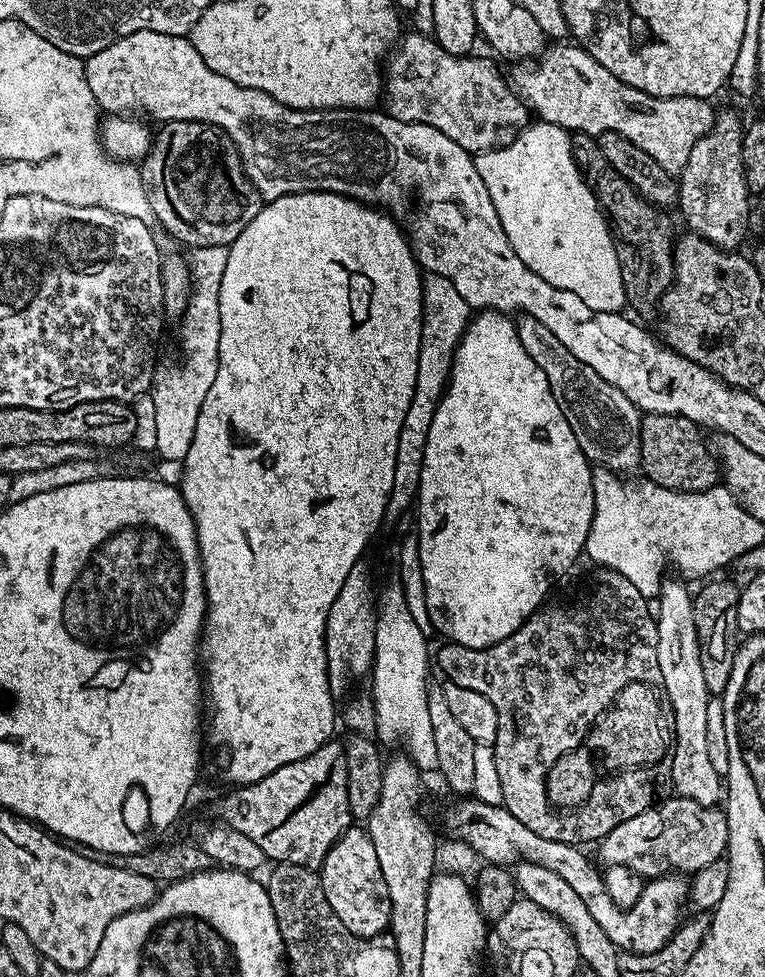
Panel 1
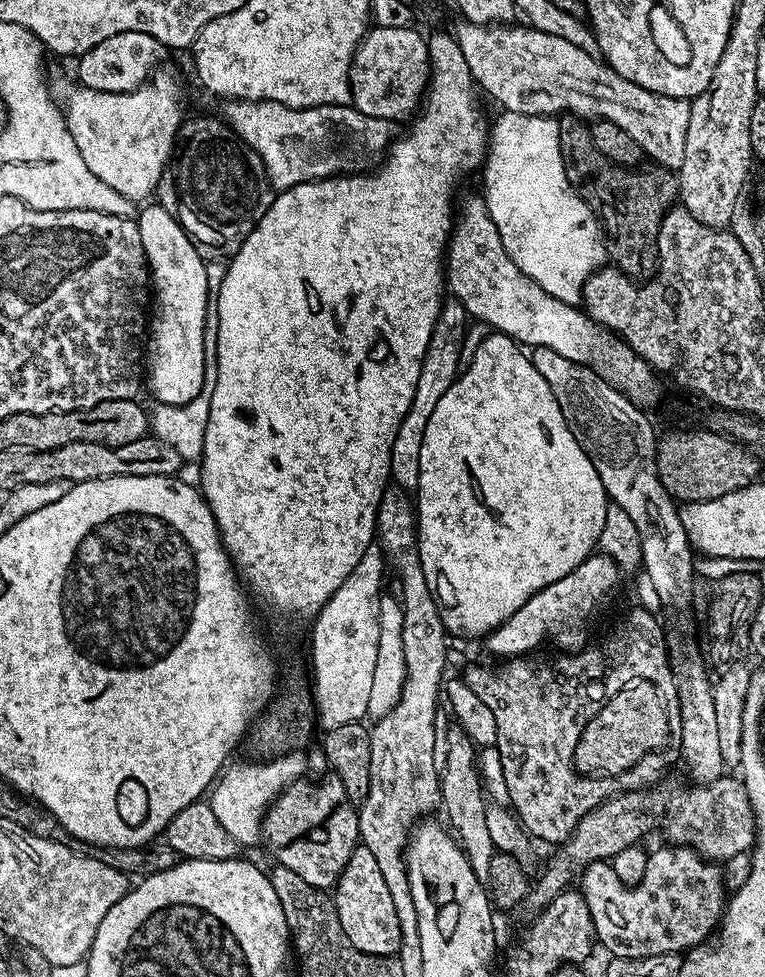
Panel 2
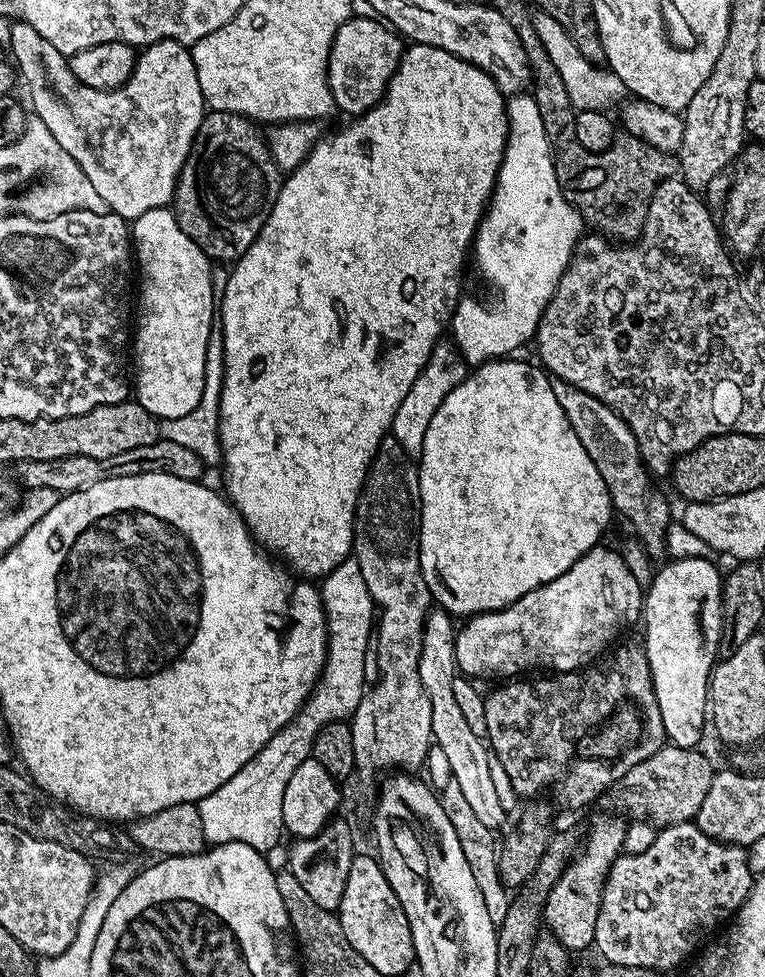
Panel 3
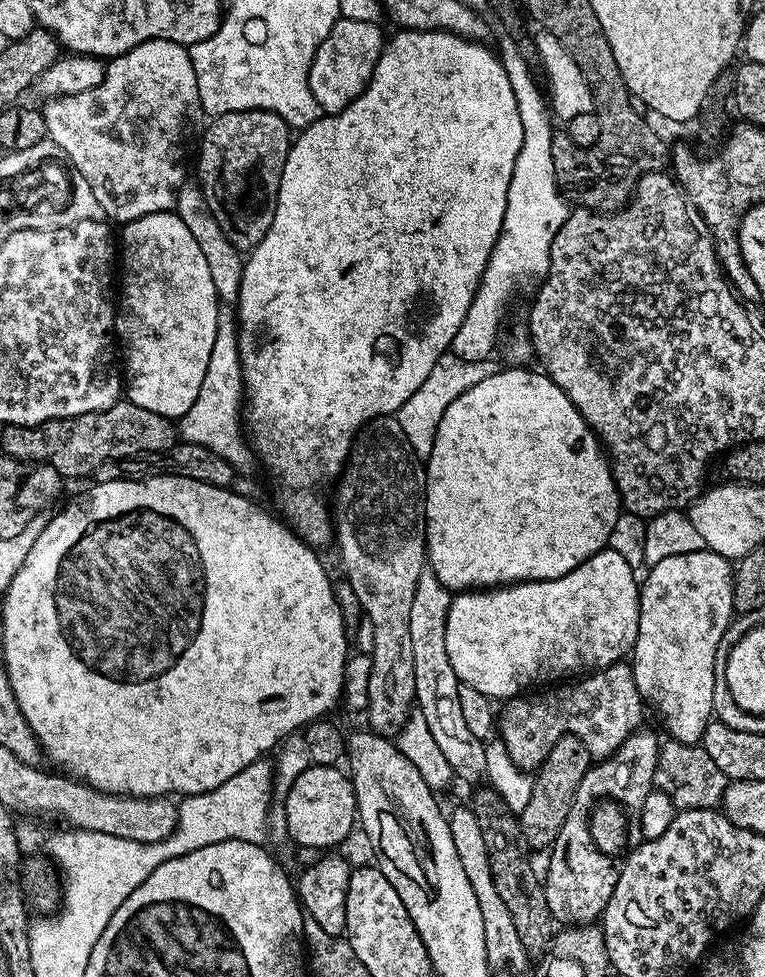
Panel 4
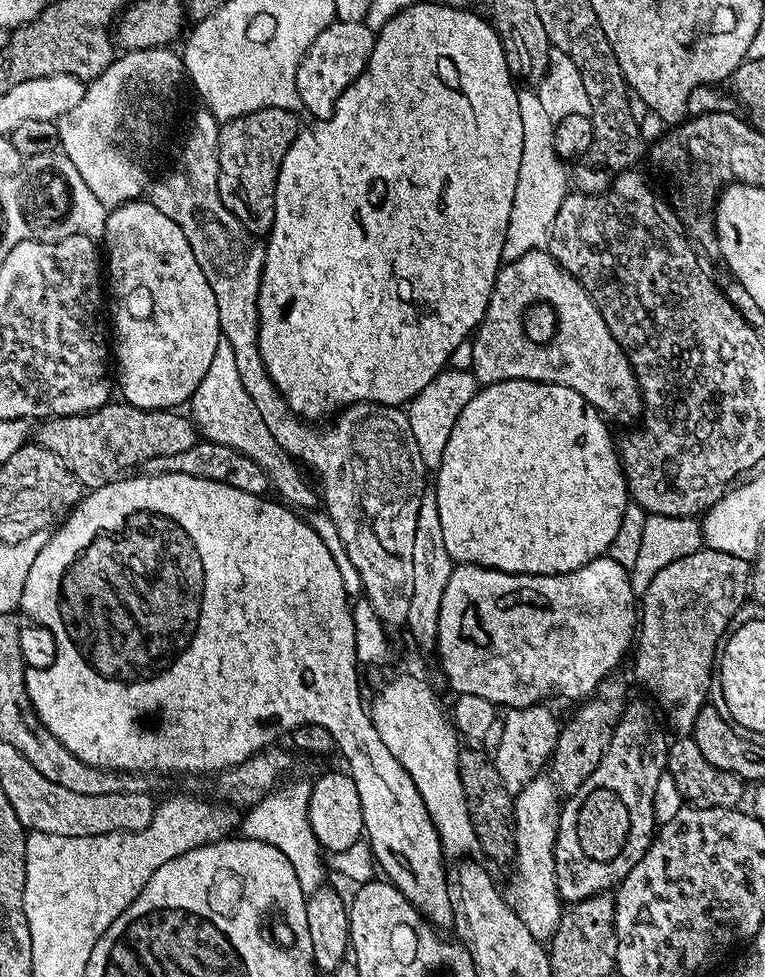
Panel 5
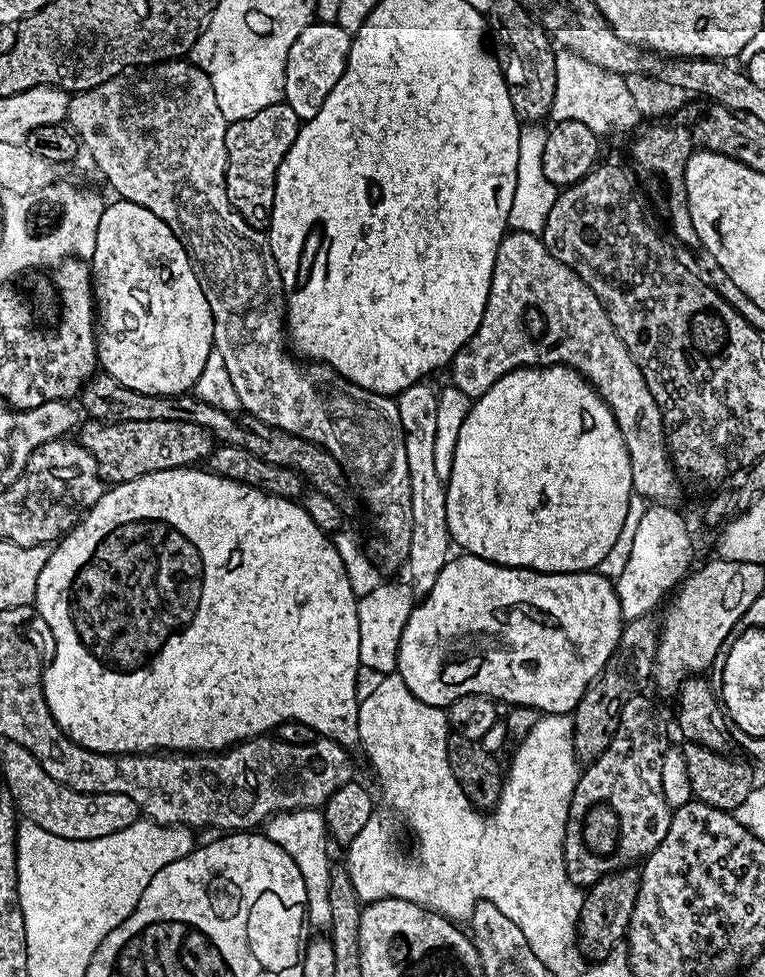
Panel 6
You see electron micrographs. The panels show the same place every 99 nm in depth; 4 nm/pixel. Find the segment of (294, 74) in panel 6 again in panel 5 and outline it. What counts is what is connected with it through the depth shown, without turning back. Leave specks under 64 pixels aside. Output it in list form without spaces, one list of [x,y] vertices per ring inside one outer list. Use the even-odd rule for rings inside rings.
[[[337,19],[329,28],[322,30],[314,42],[306,50],[302,62],[298,66],[296,74],[296,86],[300,95],[300,103],[303,111],[308,111],[312,118],[324,120],[331,114],[333,106],[338,102],[338,98],[359,78],[368,66],[368,58],[372,53],[372,47],[376,41],[376,32],[369,28],[367,24],[358,21],[342,21]]]

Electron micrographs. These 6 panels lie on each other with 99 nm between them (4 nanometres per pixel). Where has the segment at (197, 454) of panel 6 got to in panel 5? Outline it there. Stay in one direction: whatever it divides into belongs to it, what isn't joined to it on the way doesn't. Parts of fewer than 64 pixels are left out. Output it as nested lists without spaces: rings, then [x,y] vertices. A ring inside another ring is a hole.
[[[109,402],[103,404],[101,408],[96,408],[92,412],[80,412],[77,416],[54,416],[48,419],[45,419],[43,423],[39,425],[40,428],[35,429],[34,440],[35,443],[41,444],[46,450],[50,450],[50,454],[57,456],[61,462],[66,466],[66,470],[70,470],[74,474],[74,478],[88,490],[94,488],[101,488],[107,484],[112,483],[113,480],[117,479],[121,474],[127,473],[129,470],[127,468],[132,468],[135,466],[142,466],[150,458],[158,458],[159,456],[165,456],[166,454],[179,454],[181,450],[190,450],[190,446],[194,446],[198,442],[198,429],[191,419],[187,415],[182,414],[183,411],[180,410],[165,410],[160,411],[158,409],[140,409],[136,408],[130,403],[119,402],[120,404],[115,404],[115,402]]]

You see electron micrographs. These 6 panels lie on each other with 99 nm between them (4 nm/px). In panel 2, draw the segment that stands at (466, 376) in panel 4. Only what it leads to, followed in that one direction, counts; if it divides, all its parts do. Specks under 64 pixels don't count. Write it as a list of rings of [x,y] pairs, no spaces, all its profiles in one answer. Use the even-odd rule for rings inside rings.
[[[455,298],[444,301],[440,310],[440,318],[430,334],[430,342],[426,346],[426,354],[420,362],[418,386],[414,390],[414,398],[406,418],[398,426],[398,434],[392,447],[392,475],[395,487],[405,490],[415,490],[420,477],[420,455],[422,454],[422,438],[426,430],[426,422],[430,422],[430,414],[434,414],[434,406],[438,406],[438,398],[450,390],[462,368],[464,356],[464,337],[469,331],[470,317]],[[468,328],[468,329],[467,329]]]

